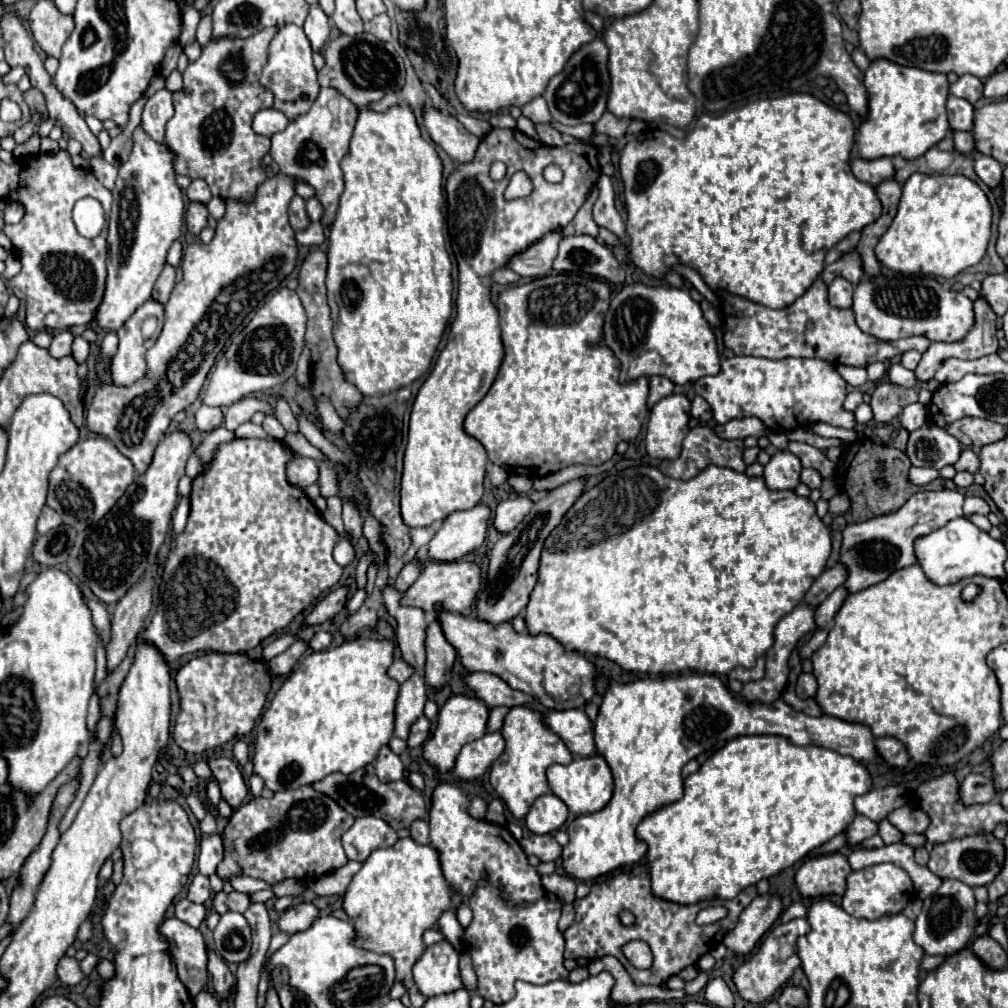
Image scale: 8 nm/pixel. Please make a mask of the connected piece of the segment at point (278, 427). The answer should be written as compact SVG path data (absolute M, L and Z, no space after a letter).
M268 416L262 424L262 428L272 436L272 438L278 438L278 440L284 440L286 432L284 432L284 426L274 418L274 416Z

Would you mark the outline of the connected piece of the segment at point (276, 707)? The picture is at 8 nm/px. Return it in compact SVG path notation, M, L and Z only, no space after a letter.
M358 638L336 648L312 652L296 664L296 668L288 674L288 678L276 692L268 710L262 714L256 728L252 764L254 772L272 792L296 790L304 784L320 782L332 772L352 774L354 770L360 770L366 764L374 762L378 750L388 744L394 732L394 704L400 684L386 674L392 658L394 648L388 640Z

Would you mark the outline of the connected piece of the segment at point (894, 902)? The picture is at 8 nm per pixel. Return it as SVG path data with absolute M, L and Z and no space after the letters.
M876 864L864 870L850 872L846 882L848 884L842 896L842 908L848 914L864 920L876 920L886 914L900 914L906 908L906 904L914 898L912 878L908 876L908 872L904 872L904 868L896 864Z

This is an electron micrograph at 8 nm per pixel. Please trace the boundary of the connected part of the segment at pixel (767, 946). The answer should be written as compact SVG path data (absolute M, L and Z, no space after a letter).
M796 918L788 924L778 924L774 926L766 938L762 940L760 948L756 950L756 954L750 956L750 960L746 960L736 972L734 972L734 984L740 992L740 996L748 1002L766 1002L770 998L774 998L780 988L792 978L792 972L800 966L800 960L796 960L796 950L790 948L796 944L798 936L804 936L804 932L808 932L808 920L806 918Z

